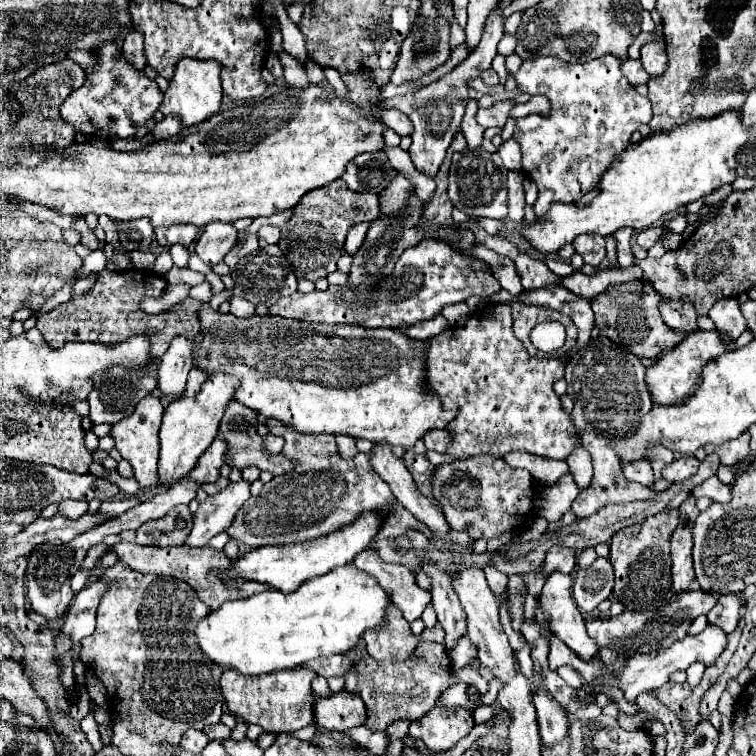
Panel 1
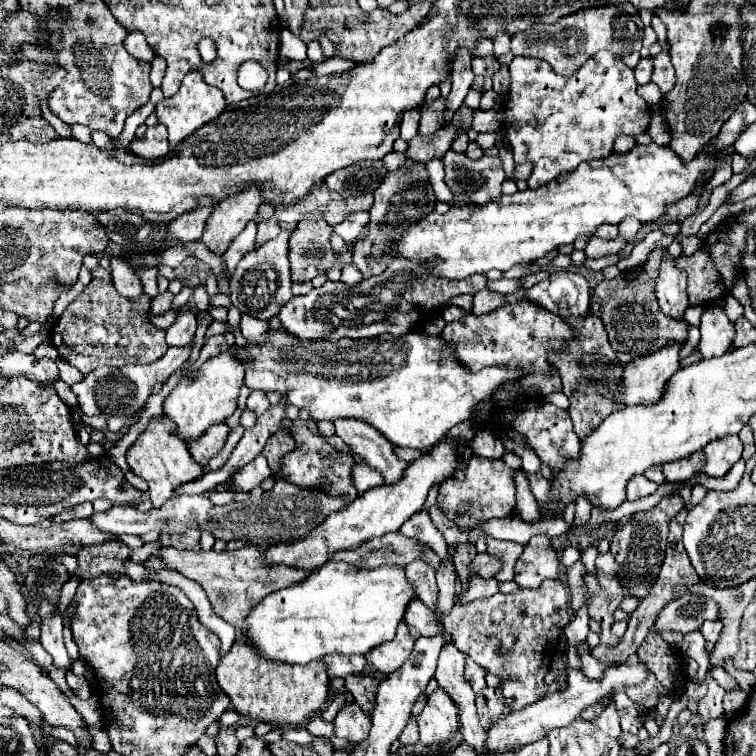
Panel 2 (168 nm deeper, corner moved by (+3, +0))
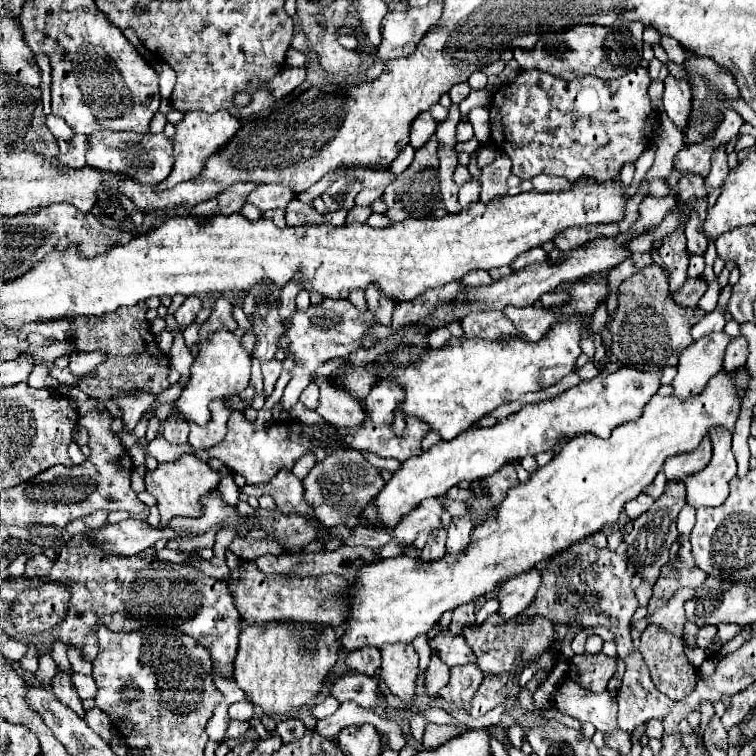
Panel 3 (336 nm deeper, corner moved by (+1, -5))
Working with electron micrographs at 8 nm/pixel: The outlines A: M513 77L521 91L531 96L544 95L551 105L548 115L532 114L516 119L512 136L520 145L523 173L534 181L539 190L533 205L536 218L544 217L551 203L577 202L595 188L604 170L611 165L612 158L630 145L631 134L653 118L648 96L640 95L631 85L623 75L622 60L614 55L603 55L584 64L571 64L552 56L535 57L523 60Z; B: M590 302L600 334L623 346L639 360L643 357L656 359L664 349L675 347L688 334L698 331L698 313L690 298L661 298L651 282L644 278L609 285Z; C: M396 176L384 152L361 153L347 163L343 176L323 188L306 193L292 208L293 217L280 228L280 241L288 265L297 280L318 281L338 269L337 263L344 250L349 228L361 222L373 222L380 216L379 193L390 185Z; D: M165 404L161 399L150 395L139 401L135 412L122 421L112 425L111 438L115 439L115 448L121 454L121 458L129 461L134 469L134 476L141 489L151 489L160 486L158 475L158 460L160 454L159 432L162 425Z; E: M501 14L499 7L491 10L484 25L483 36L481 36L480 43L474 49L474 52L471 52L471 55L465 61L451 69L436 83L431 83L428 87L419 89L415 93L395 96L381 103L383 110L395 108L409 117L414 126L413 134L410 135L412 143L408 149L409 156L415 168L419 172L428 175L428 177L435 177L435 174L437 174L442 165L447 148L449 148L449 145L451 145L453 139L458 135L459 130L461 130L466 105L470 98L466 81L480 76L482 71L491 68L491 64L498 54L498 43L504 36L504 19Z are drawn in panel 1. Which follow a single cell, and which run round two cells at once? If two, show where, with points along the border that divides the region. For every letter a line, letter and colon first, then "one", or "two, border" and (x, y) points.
A: one
B: two, border (662, 298), (657, 306), (659, 316), (669, 327), (676, 331), (686, 331), (688, 333)
C: two, border (342, 178), (346, 186), (352, 191), (370, 191), (377, 194)
D: one
E: one

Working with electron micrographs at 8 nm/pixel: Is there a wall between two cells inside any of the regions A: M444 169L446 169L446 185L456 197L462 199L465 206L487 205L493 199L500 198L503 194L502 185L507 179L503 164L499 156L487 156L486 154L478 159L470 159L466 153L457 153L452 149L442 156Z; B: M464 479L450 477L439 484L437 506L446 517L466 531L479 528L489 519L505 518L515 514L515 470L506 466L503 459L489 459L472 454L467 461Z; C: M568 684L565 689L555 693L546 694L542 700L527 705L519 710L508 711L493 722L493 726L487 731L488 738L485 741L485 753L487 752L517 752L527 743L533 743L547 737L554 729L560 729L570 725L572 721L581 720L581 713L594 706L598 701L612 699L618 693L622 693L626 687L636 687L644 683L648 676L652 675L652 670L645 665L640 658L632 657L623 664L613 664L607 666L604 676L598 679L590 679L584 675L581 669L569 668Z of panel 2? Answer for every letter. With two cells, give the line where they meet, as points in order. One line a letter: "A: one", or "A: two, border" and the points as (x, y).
A: one
B: one
C: one

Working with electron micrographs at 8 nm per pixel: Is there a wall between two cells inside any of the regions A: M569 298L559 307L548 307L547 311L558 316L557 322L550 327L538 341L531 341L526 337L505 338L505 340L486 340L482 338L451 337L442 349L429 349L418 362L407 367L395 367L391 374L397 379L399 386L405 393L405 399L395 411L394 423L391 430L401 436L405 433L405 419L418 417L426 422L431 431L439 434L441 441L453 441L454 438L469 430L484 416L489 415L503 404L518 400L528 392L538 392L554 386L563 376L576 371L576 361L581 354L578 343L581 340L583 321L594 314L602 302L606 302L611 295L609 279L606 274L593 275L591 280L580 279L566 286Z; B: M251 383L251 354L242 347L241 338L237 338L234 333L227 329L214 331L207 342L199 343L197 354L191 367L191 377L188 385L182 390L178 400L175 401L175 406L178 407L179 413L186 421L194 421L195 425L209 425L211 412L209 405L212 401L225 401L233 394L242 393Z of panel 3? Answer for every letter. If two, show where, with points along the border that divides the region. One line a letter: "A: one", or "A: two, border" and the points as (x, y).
A: one
B: one

